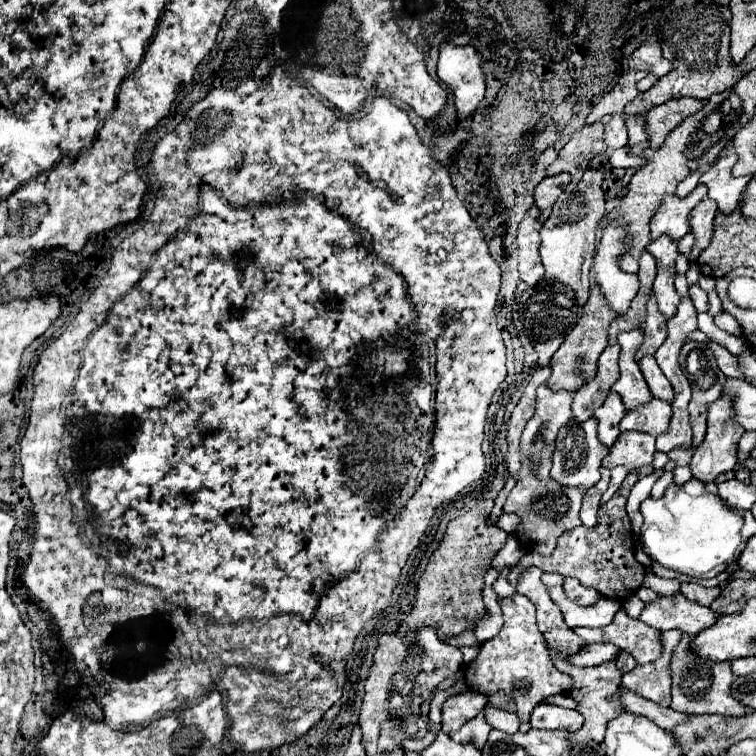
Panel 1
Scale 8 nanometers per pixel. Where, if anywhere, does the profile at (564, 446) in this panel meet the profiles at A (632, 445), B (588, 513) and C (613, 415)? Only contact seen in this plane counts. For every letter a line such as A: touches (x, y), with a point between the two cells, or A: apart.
A: touches (603, 456)
B: touches (596, 481)
C: touches (597, 434)

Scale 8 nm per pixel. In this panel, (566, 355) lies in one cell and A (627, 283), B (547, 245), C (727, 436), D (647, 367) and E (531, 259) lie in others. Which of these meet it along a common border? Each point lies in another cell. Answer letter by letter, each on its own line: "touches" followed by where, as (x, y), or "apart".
A: touches (605, 298)
B: touches (573, 326)
C: apart
D: apart
E: apart

